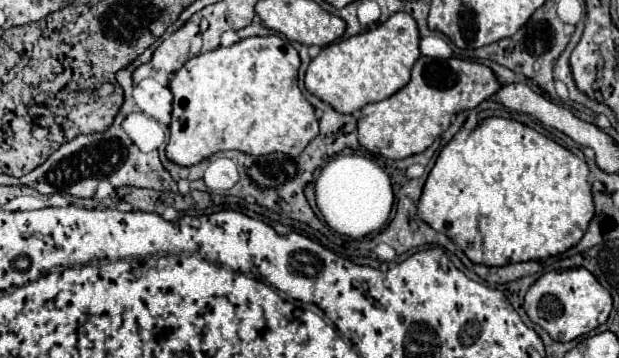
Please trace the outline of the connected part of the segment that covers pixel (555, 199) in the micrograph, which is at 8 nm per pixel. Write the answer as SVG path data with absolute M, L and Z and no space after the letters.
M488 117L472 131L460 129L440 151L424 183L418 215L432 229L450 237L472 263L510 265L540 261L574 247L586 233L594 215L588 165L572 151L514 119Z

